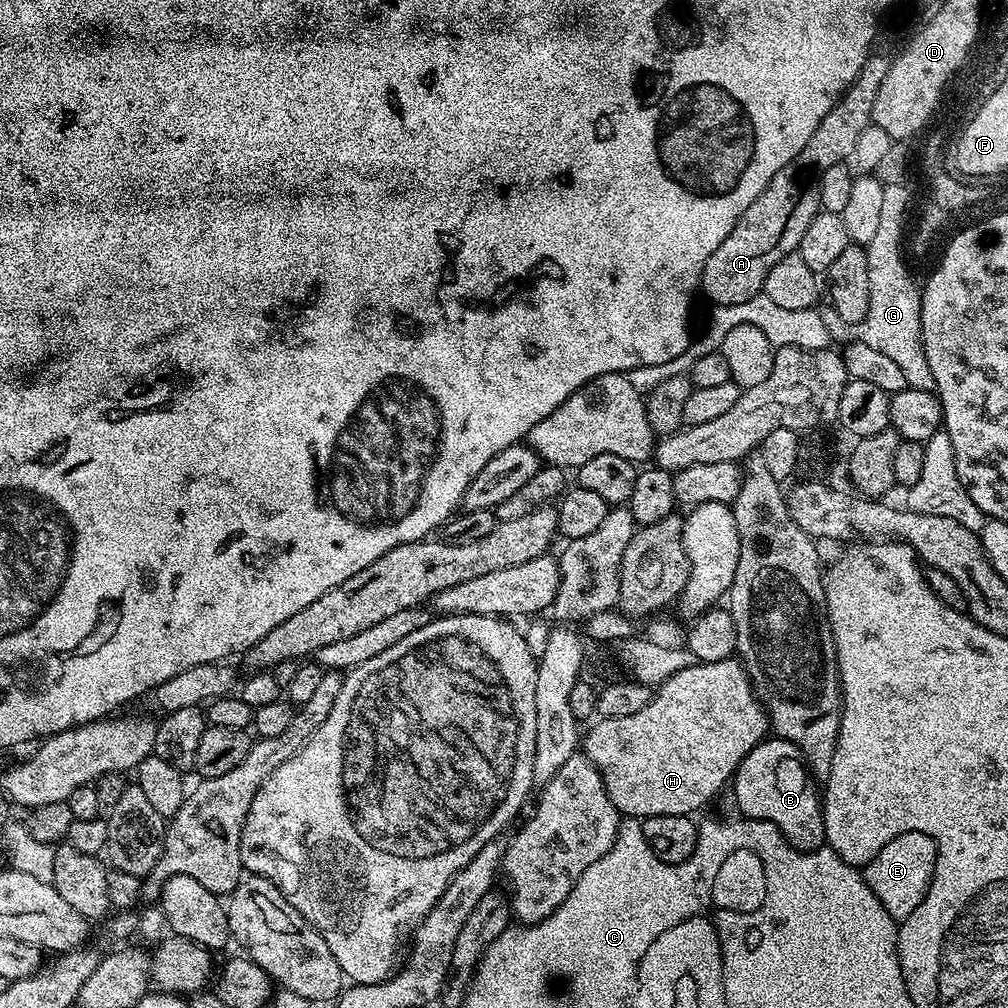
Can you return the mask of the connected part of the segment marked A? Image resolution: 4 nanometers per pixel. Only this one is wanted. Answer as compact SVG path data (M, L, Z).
M789 166L778 170L765 184L764 189L753 199L752 205L740 215L740 220L730 230L718 250L710 254L710 258L704 263L704 271L700 274L699 287L713 301L713 305L737 304L746 302L751 296L761 295L764 287L764 279L768 272L781 258L788 255L790 245L784 241L784 227L792 220L792 211L796 208L796 172L795 167Z

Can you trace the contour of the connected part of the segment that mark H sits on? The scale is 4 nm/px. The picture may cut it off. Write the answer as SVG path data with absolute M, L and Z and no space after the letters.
M736 658L697 662L688 669L678 670L653 691L652 700L638 713L595 722L585 736L583 733L582 754L598 770L610 802L614 802L616 811L624 818L696 814L723 790L727 780L729 783L735 777L740 760L770 732L765 705L753 692L748 671Z

